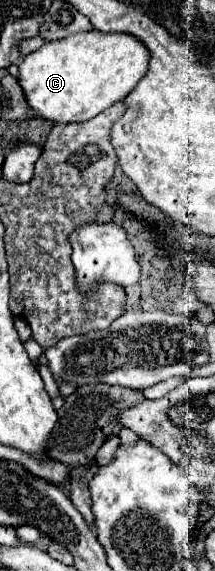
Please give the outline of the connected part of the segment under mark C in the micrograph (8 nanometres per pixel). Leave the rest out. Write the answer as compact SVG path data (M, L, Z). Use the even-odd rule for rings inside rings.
M83 31L21 57L19 83L29 107L55 123L79 123L93 119L107 107L125 99L149 71L149 49L129 33Z

